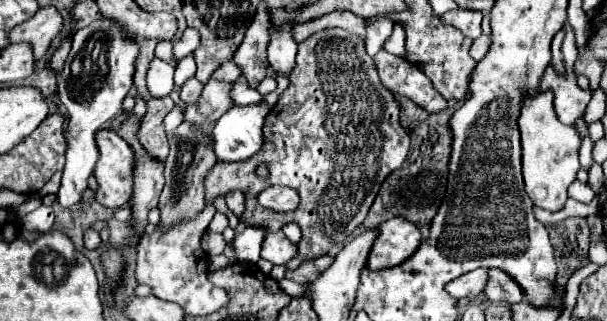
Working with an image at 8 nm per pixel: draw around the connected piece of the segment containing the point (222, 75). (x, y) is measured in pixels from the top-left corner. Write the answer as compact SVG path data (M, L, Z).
M225 61L225 65L221 65L215 73L213 73L213 79L221 81L234 82L241 73L241 69L235 61Z

